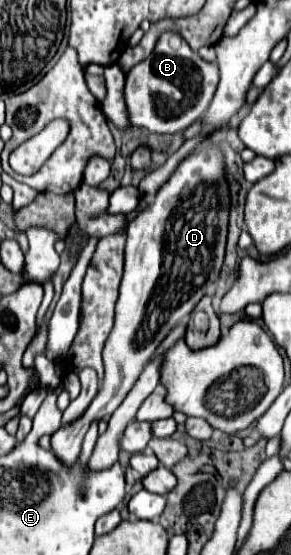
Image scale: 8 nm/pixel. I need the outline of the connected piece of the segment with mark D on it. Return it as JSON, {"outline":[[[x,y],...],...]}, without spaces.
{"outline":[[[205,146],[189,154],[171,174],[171,178],[159,188],[155,200],[143,206],[139,214],[129,222],[127,246],[125,246],[125,274],[115,308],[115,326],[103,348],[103,362],[105,362],[103,384],[99,388],[99,394],[87,408],[87,412],[77,422],[59,428],[51,436],[51,452],[67,468],[71,468],[77,462],[81,452],[81,442],[85,432],[89,430],[91,420],[107,418],[119,408],[119,404],[123,402],[123,398],[139,378],[141,370],[145,368],[145,364],[153,358],[159,344],[167,338],[167,334],[183,316],[191,314],[195,304],[207,294],[207,284],[209,286],[215,284],[225,260],[229,214],[231,214],[231,188],[227,180],[225,154],[219,146]]]}

